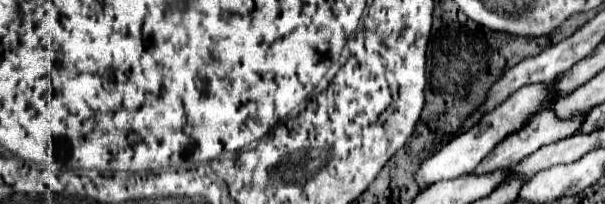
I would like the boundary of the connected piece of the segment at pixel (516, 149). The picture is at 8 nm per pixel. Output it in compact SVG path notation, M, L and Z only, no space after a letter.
M545 110L545 112L537 114L537 116L535 116L525 128L521 128L517 134L511 134L509 138L505 138L503 142L499 142L499 144L487 154L487 158L481 162L481 166L477 166L477 172L481 174L481 170L501 170L501 166L515 166L517 162L521 162L525 156L533 154L533 152L539 150L541 146L545 146L545 144L549 144L549 142L557 142L557 140L561 140L561 138L569 138L571 134L575 134L575 132L583 126L587 114L589 114L589 112L575 112L575 114L567 116L567 118L557 116L553 110Z

